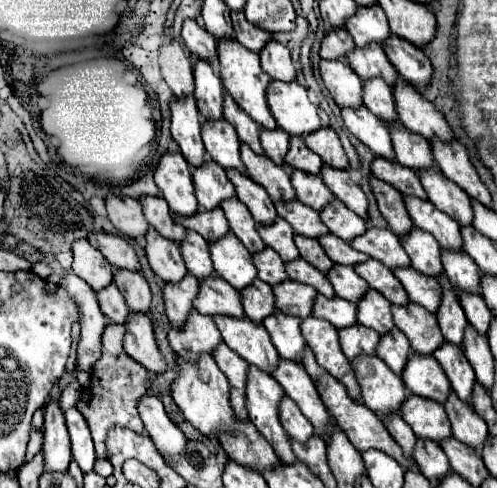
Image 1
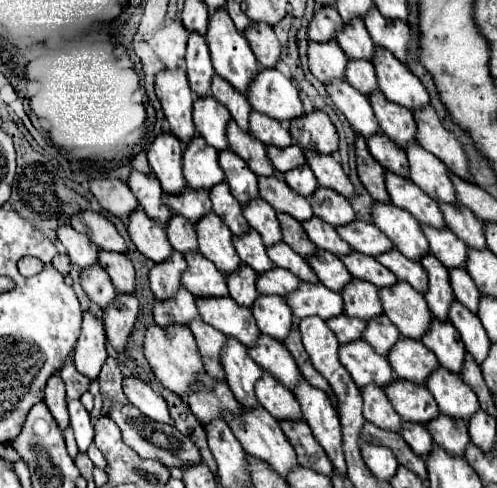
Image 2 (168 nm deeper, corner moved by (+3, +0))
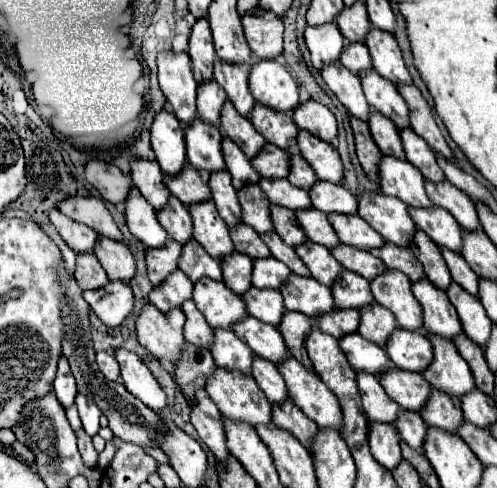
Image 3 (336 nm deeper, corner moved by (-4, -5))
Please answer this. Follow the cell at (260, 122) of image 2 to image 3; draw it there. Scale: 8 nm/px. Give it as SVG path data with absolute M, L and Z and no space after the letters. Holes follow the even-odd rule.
M257 104L251 112L251 124L267 142L283 150L293 150L297 146L297 126L291 114L279 114Z

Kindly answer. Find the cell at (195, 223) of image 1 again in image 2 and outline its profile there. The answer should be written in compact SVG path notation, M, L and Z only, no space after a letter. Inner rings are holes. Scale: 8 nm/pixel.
M188 187L184 189L184 193L180 193L180 197L168 197L168 193L164 193L164 203L174 213L184 215L192 223L196 223L202 215L212 211L212 201L208 193L192 193L192 189Z

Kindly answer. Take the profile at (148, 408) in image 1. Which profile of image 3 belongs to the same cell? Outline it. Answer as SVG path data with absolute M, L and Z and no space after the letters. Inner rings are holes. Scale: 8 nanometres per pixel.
M115 350L115 358L121 366L121 380L125 388L139 398L147 408L161 412L167 406L167 396L163 394L161 386L149 372L149 368L141 362L141 358L127 350Z

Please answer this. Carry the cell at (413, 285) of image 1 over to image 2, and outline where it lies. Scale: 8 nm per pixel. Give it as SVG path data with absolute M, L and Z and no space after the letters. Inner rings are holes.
M392 249L388 253L378 255L376 261L380 261L384 267L388 267L400 281L408 281L416 291L420 291L420 293L426 291L428 275L418 261L404 257L398 249Z

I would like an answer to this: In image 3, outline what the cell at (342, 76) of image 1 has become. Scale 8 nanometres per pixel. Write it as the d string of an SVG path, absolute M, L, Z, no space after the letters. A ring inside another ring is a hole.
M335 24L331 26L307 26L305 28L305 42L311 52L311 62L315 70L323 70L323 66L339 62L345 50L345 38L339 34Z

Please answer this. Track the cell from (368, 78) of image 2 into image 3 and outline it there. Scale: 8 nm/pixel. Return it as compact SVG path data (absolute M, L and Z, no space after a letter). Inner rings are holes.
M357 42L355 46L347 44L347 50L343 50L341 64L343 64L347 70L351 70L353 74L361 74L361 72L373 70L371 54L369 54L367 46L359 46L359 42Z

